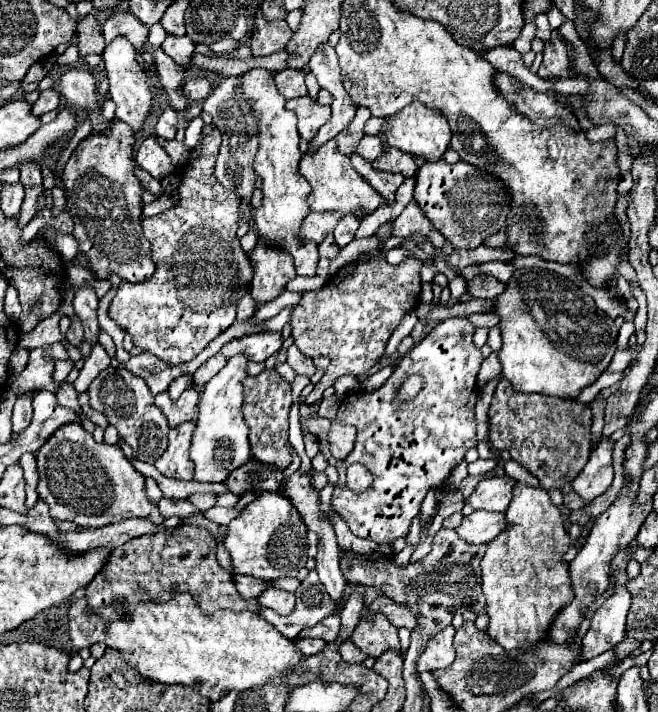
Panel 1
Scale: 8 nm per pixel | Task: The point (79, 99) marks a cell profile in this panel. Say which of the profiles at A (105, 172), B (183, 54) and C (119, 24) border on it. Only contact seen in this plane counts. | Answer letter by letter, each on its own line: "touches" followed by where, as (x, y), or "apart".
A: touches (104, 134)
B: apart
C: apart

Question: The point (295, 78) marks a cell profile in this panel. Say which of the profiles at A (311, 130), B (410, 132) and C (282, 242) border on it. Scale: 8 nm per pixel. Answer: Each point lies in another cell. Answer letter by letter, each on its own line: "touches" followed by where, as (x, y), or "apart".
A: touches (296, 97)
B: apart
C: touches (277, 88)

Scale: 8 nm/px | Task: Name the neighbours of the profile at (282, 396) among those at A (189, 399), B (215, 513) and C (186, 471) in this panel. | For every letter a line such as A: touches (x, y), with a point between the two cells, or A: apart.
A: apart
B: apart
C: apart

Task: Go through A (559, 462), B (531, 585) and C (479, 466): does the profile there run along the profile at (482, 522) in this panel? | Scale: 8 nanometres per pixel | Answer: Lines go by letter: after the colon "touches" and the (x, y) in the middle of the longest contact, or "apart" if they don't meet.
A: apart
B: touches (503, 530)
C: apart

